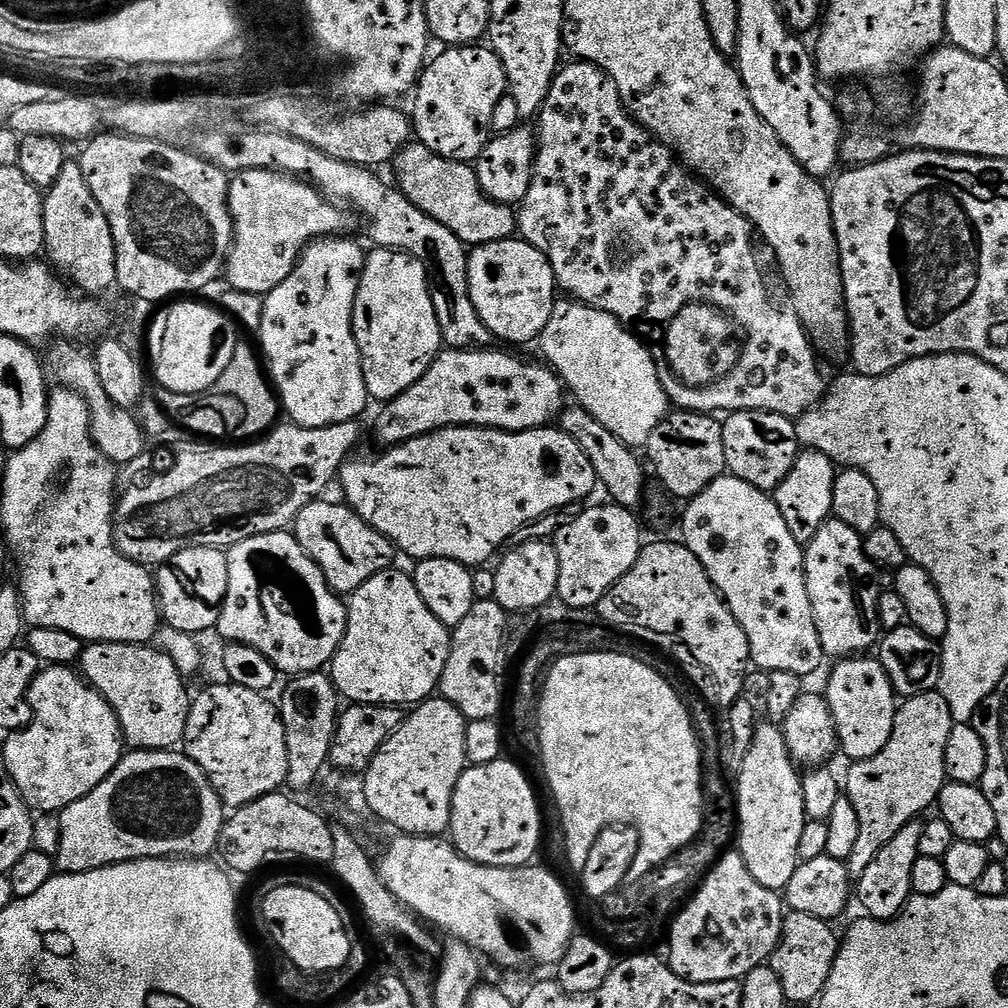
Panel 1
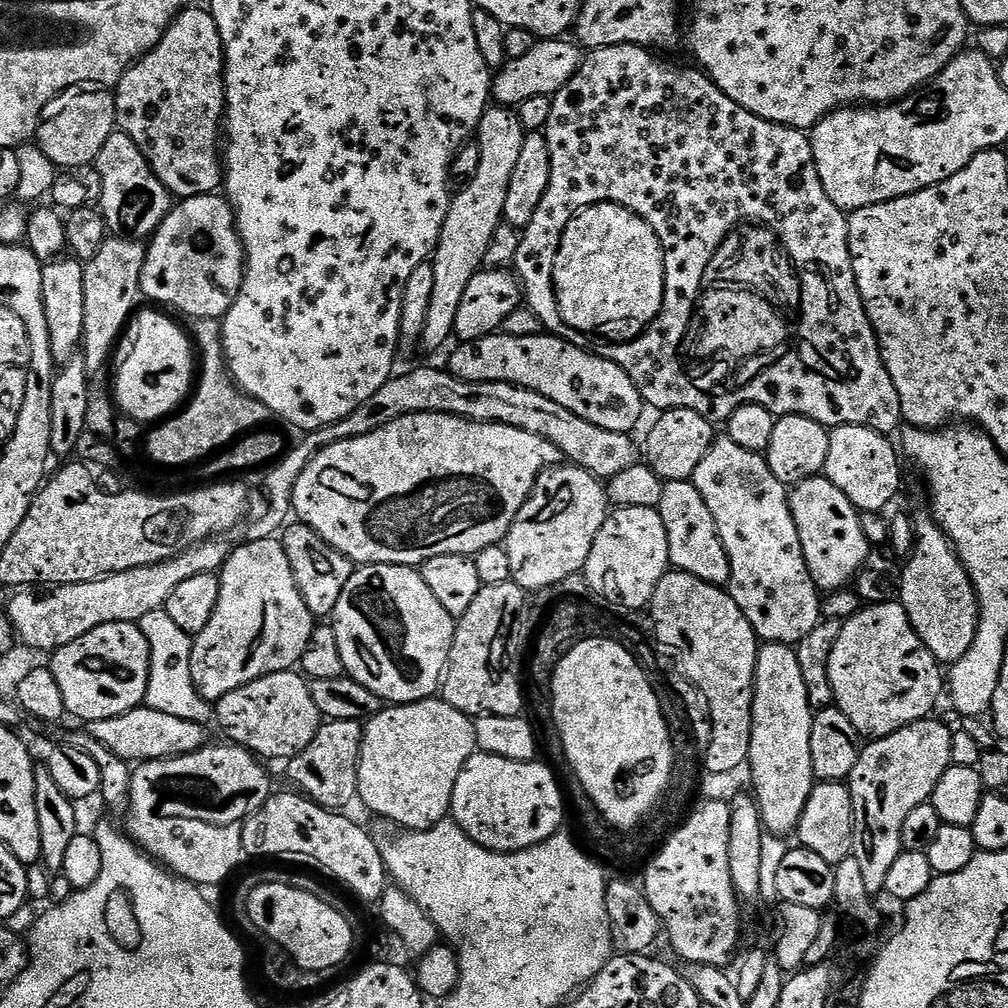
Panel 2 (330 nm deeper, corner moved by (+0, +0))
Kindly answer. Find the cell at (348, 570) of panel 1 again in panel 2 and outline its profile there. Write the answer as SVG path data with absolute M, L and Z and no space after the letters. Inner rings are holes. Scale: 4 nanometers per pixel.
M292 522L283 529L282 543L286 558L290 560L290 570L294 574L294 582L312 611L313 617L328 618L338 606L338 598L342 598L342 590L346 582L350 582L354 565L347 560L334 546L330 546L310 526Z

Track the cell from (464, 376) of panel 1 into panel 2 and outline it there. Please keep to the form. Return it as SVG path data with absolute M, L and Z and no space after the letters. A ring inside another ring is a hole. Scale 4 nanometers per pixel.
M493 334L461 343L459 347L446 368L460 380L510 382L526 386L526 390L538 390L538 394L546 394L558 406L566 406L566 410L578 414L578 418L602 426L602 430L631 434L645 406L626 370L587 348L570 346L570 342L562 342L551 334L530 337Z

